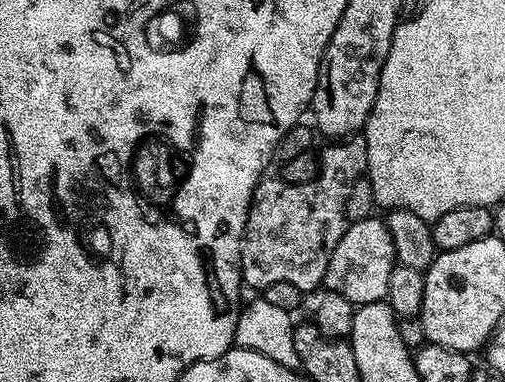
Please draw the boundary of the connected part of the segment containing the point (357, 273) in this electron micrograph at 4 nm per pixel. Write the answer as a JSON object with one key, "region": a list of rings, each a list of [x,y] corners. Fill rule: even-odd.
{"region":[[[373,216],[365,217],[348,228],[343,238],[339,240],[339,245],[332,252],[331,260],[327,266],[327,274],[324,276],[323,286],[328,291],[343,294],[355,306],[385,300],[391,274],[398,265],[395,242],[391,242],[391,230],[385,225],[384,219],[375,220],[374,218]]]}

